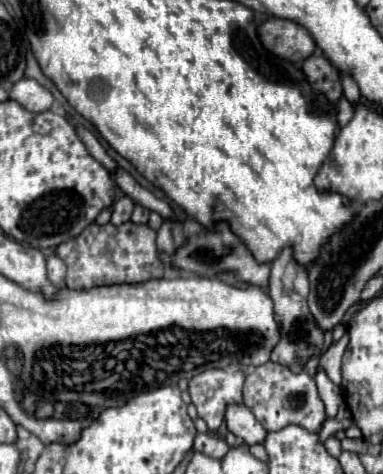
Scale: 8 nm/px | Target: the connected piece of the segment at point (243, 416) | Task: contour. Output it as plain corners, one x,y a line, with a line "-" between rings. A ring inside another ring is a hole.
232,404
232,406
228,406
228,410
226,410
226,424
228,424
228,430
234,436
242,438
246,446
264,444
266,430
252,416
252,412
244,404

